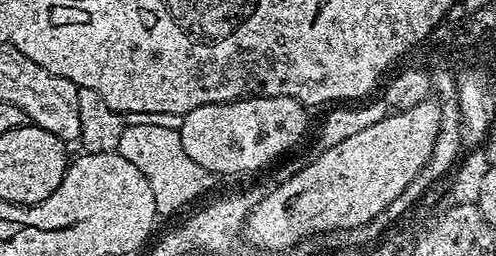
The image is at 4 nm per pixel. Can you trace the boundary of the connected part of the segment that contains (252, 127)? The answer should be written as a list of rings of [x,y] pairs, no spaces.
[[[246,96],[227,104],[199,106],[183,116],[180,129],[183,150],[187,150],[190,158],[199,162],[203,170],[218,177],[268,169],[274,161],[286,155],[284,152],[288,148],[300,142],[309,124],[305,112],[308,112],[306,105],[295,98],[282,96]]]

